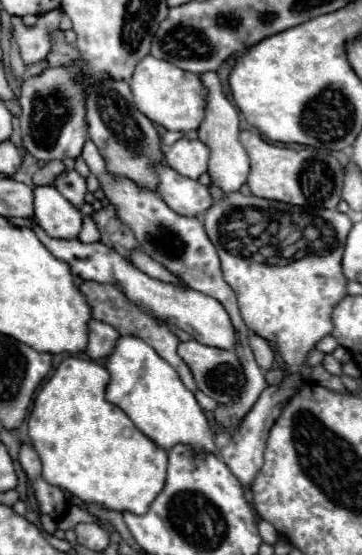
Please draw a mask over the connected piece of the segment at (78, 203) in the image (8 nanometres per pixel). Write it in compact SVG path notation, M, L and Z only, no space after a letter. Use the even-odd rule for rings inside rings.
M70 171L66 175L58 175L54 179L54 187L74 205L74 207L82 207L84 205L84 195L86 195L86 179L82 175L78 175L76 171Z

